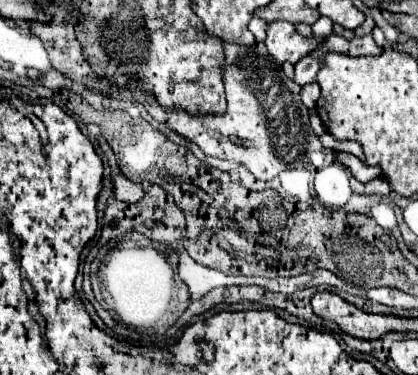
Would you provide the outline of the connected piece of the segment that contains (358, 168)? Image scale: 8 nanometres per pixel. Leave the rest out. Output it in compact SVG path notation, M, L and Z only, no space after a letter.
M338 152L338 162L340 162L342 166L346 166L358 182L370 182L370 180L374 180L374 178L380 178L380 176L382 176L382 170L380 170L378 166L362 164L356 156L346 154L346 152Z

